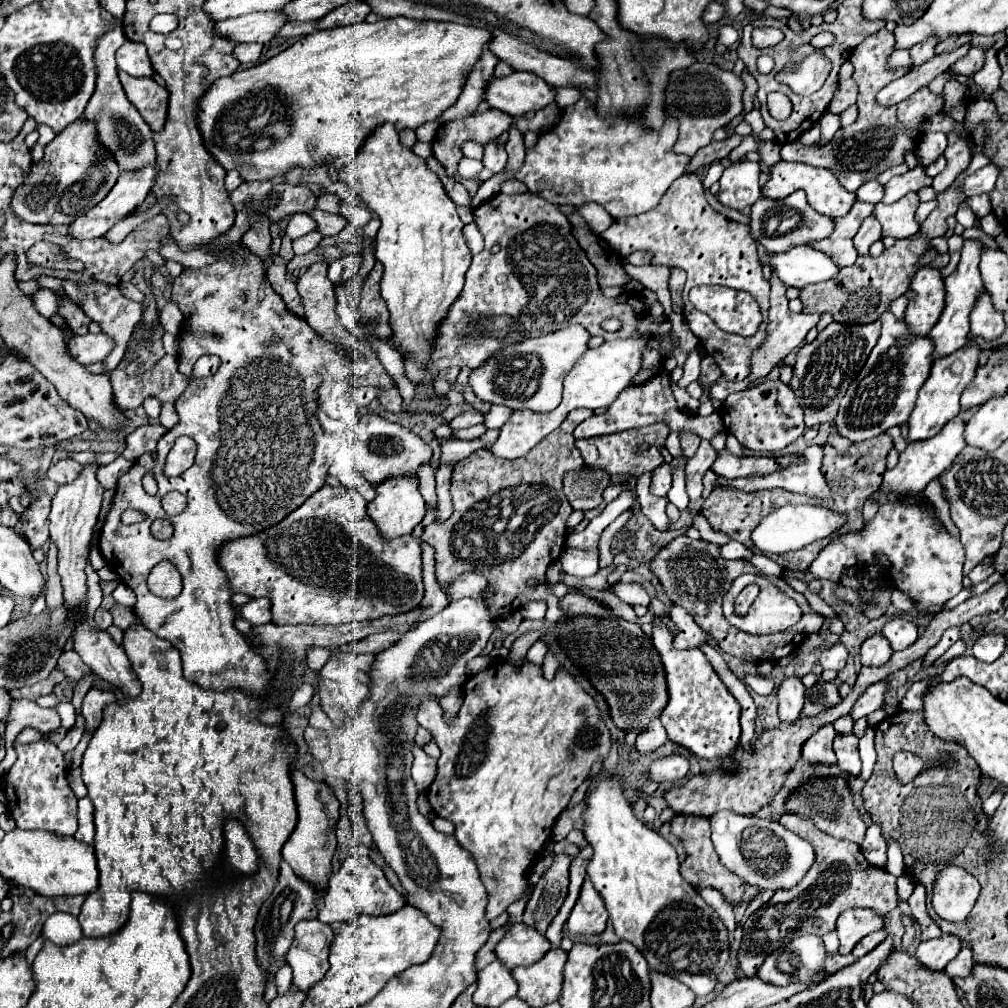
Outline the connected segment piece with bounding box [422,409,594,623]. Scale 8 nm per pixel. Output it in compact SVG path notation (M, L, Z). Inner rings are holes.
M592 409L568 413L556 431L540 441L532 453L516 461L498 459L490 451L480 451L454 467L450 485L454 511L446 521L428 525L422 535L422 539L436 549L436 579L442 591L448 591L460 575L478 573L486 577L494 591L488 597L492 619L516 611L532 599L544 599L548 603L548 623L556 623L562 617L558 599L546 593L546 569L564 549L566 521L572 513L564 497L564 473L584 467L582 455L574 447L572 431L590 415L594 415ZM530 577L538 581L538 587L528 585ZM552 609L556 609L556 615L550 613Z

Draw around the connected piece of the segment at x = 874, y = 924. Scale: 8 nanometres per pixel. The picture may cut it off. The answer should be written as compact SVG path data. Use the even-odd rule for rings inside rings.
M846 909L836 921L836 933L840 939L840 953L848 955L856 943L876 929L886 925L886 917L872 913L872 909Z

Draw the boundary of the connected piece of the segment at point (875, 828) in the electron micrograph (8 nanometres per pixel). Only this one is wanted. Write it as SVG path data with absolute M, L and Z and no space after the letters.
M874 823L867 829L860 849L869 863L881 869L885 869L888 848L878 824Z

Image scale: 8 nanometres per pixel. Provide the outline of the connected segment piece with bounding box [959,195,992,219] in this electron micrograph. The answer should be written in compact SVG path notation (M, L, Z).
M974 195L974 197L966 198L960 203L959 207L962 207L962 205L970 205L972 211L978 215L978 219L988 215L988 213L992 213L992 205L990 205L988 195Z

